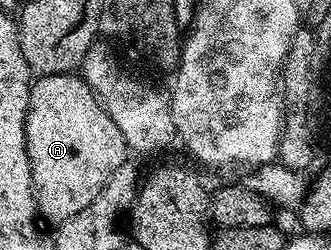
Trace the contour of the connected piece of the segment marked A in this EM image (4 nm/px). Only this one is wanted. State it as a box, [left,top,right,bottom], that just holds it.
[25,73,129,225]

